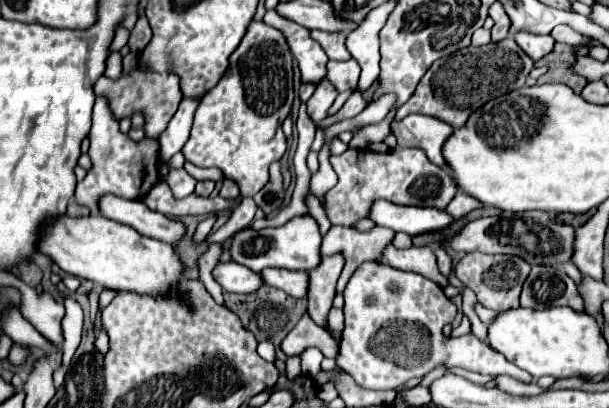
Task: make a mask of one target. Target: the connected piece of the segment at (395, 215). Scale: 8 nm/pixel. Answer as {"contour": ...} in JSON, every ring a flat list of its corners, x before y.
{"contour":[[377,200,371,208,371,220,377,226,391,228,395,232,405,232,409,236,419,236,427,232,437,232,453,226,457,222,445,210,439,208,419,208,419,206,399,206,387,200]]}

